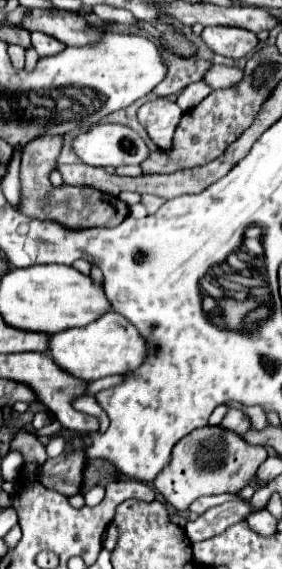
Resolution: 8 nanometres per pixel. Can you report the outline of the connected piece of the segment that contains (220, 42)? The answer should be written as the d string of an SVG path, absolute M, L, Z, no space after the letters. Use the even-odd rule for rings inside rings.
M205 26L201 38L215 54L221 54L233 60L251 54L259 46L257 34L253 34L251 30L241 30L233 26L225 26L225 28Z

